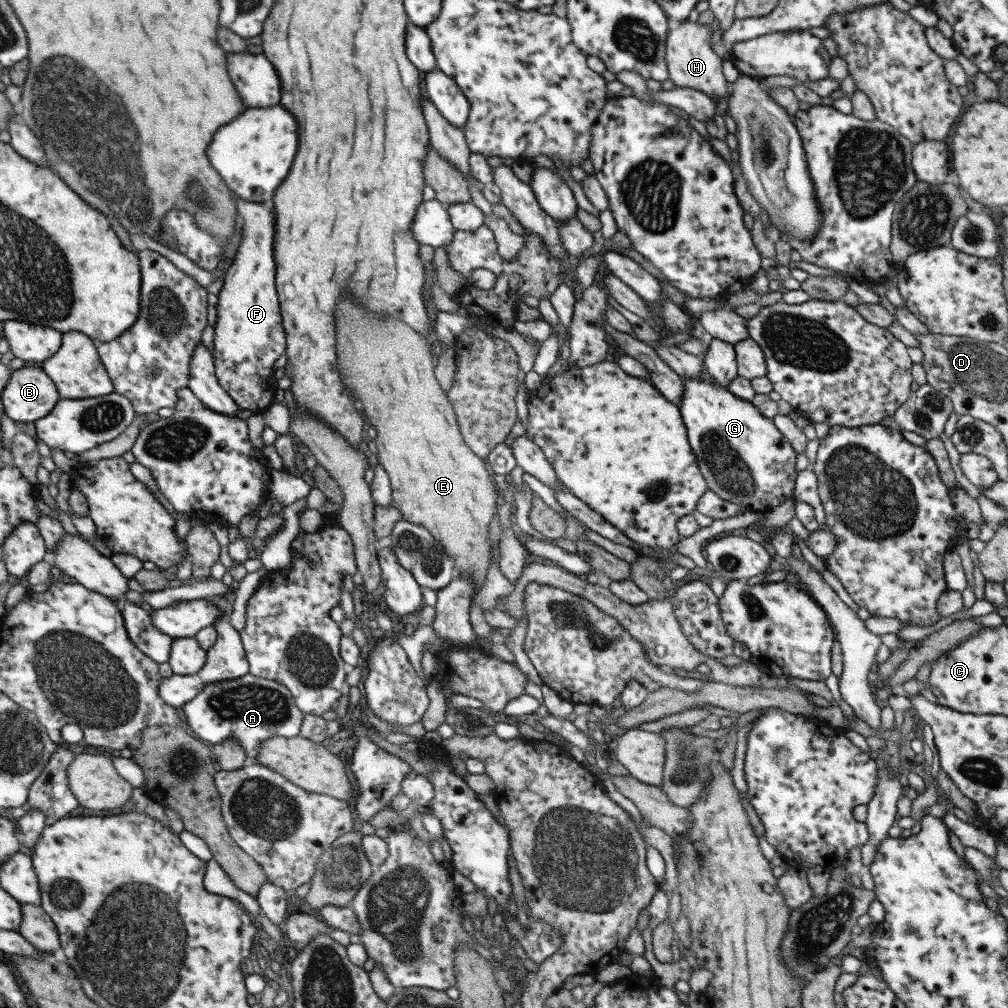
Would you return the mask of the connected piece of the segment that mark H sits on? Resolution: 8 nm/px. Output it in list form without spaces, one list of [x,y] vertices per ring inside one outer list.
[[[693,20],[670,25],[665,39],[664,59],[667,78],[671,80],[673,86],[699,91],[711,98],[715,105],[727,94],[729,83],[722,73],[723,60],[709,47],[709,26],[698,25]]]

